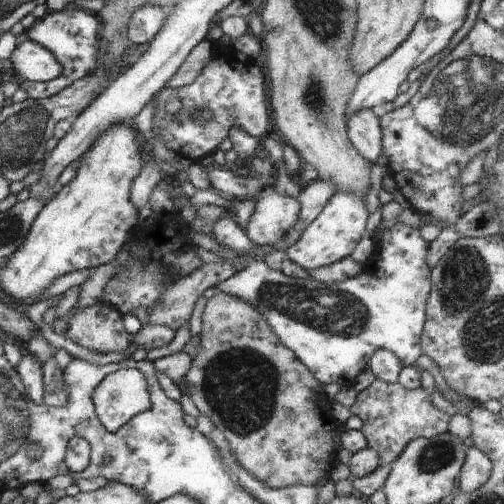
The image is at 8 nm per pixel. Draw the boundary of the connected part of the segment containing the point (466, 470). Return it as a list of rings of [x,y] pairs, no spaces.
[[[475,446],[466,447],[465,461],[458,478],[458,488],[462,493],[471,493],[486,484],[490,476],[490,459]]]

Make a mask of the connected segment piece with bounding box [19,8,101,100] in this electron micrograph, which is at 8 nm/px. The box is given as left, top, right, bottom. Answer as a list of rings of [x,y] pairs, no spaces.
[[[66,8],[63,11],[49,11],[25,29],[23,39],[41,44],[62,65],[61,74],[52,80],[46,82],[24,81],[20,83],[19,88],[25,90],[26,99],[42,100],[53,97],[73,82],[83,79],[86,75],[91,75],[97,70],[100,27],[101,23],[97,14],[90,14],[86,10]]]

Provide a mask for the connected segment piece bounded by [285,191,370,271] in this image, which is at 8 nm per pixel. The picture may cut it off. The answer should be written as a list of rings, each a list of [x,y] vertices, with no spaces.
[[[334,193],[322,212],[303,230],[302,236],[286,251],[289,260],[308,271],[334,264],[350,257],[366,230],[368,214],[364,206],[365,196],[359,193]]]

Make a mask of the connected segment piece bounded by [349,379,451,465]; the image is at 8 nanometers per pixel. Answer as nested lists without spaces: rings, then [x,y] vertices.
[[[374,379],[368,388],[356,395],[356,402],[351,406],[352,416],[362,419],[361,431],[367,440],[367,446],[373,448],[379,456],[380,465],[392,464],[404,450],[404,447],[415,438],[432,438],[448,431],[451,415],[432,405],[430,396],[433,389],[417,388],[407,391],[398,383],[385,383]]]

